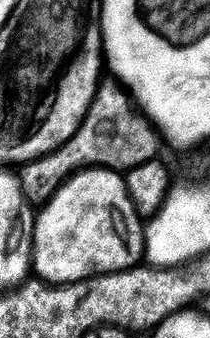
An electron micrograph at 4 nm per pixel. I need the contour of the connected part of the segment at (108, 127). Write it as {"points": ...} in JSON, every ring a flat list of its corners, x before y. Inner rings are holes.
{"points":[[101,82,96,100,90,105,78,133,66,145,51,151,33,163,23,164,26,179,20,179,29,203,43,205,56,196,63,183,85,169,107,169,126,173,132,167,146,165,146,161,161,153,162,139,155,127,134,106,133,100,119,82]]}

